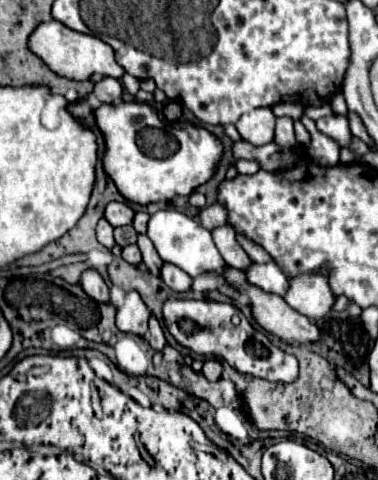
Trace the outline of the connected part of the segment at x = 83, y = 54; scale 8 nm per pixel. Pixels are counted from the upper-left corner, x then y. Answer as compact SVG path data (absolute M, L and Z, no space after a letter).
M49 20L49 22L39 24L33 30L33 34L29 36L29 50L35 56L39 56L57 76L63 76L69 80L87 80L93 74L111 76L111 78L119 80L125 74L123 66L117 64L109 44L105 44L103 40L99 40L95 36L75 32L75 30L67 28L65 24L61 24L59 20Z

